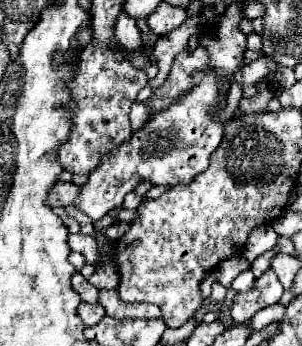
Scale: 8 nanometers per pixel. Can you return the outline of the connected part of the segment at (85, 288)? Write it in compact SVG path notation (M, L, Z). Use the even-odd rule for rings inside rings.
M75 272L75 278L71 278L71 284L75 286L75 290L81 294L83 302L89 304L99 304L99 290L95 286L91 286L87 280L83 280L83 276L79 272Z

